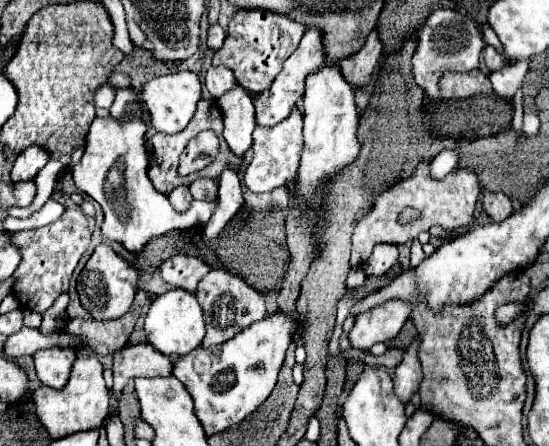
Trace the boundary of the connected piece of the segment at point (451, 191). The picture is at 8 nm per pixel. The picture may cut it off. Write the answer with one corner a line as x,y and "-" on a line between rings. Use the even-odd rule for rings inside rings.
429,162
419,164
415,174
409,180
403,180
401,184
383,192
375,200
371,214
363,216
363,222
357,224
357,228
353,232
351,266
361,266
371,256
373,248
381,242
405,244
409,240
415,240
421,232
429,230
431,226
441,226
447,232
471,226
479,190
481,190
481,186
479,186
477,176
467,168
457,168
445,180
437,182
437,180
429,178
-
405,210
417,210
419,218
411,220
413,218
411,212
405,212

